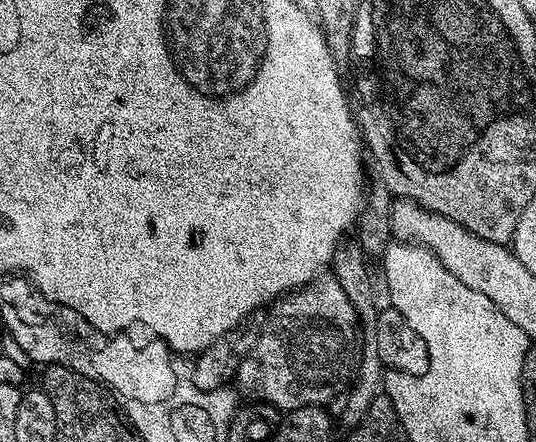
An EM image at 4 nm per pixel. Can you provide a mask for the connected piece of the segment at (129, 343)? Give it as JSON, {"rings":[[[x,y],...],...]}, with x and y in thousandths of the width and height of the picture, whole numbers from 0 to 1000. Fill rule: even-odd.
{"rings":[[[248,722],[248,731],[233,740],[211,740],[209,753],[181,744],[181,758],[188,758],[188,785],[159,785],[151,803],[166,812],[166,830],[151,821],[151,830],[138,830],[134,839],[179,857],[194,873],[203,871],[215,894],[229,885],[233,894],[252,903],[271,894],[289,907],[319,880],[319,848],[304,848],[304,808],[312,812],[319,792],[310,781],[315,767],[308,767],[308,758],[299,753],[285,758],[287,749],[287,740],[259,735],[256,722]]]}

